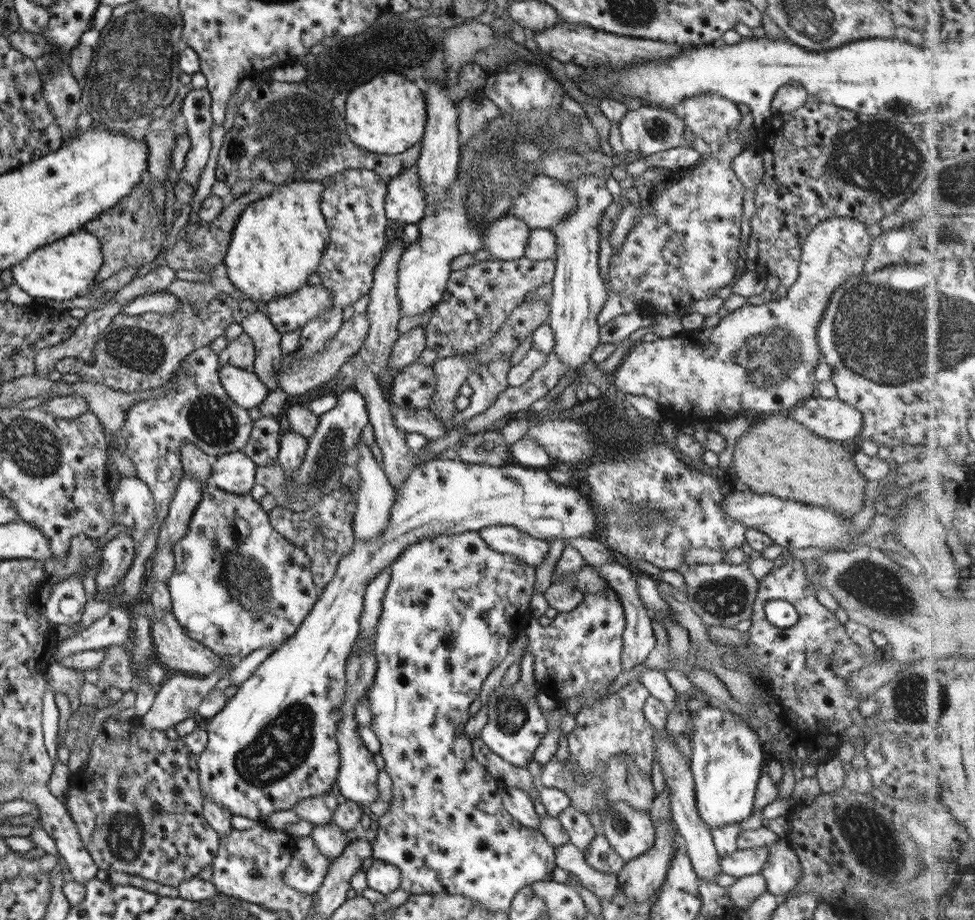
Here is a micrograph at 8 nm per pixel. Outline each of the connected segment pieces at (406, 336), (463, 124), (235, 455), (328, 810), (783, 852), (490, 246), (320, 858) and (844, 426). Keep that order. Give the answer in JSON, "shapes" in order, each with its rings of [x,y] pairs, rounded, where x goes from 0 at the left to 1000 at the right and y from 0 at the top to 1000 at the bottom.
{"shapes":[[[[434,352],[411,362],[405,368],[396,393],[398,400],[409,403],[418,396],[428,393],[431,383],[437,377],[433,357]]],[[[483,105],[475,107],[466,115],[471,152],[476,158],[485,145],[497,141],[503,130],[512,126],[512,120],[506,111],[498,109],[491,115]]],[[[242,490],[216,499],[214,523],[225,533],[239,538],[256,536],[263,507]]],[[[337,860],[330,864],[314,866],[298,879],[308,890],[313,890],[323,898],[337,895],[346,875],[346,867]]],[[[807,910],[797,911],[791,921],[785,940],[778,948],[788,967],[799,979],[803,979],[808,970],[815,965],[822,951],[821,937],[808,917]]],[[[516,235],[507,239],[494,252],[494,272],[506,278],[507,283],[522,284],[537,279],[544,248],[527,235]]],[[[317,908],[307,910],[304,912],[304,920],[296,939],[292,948],[289,949],[290,957],[305,970],[321,973],[331,959],[337,940],[336,933],[328,928],[327,923],[323,920],[323,916]]],[[[832,430],[813,442],[810,450],[830,470],[856,480],[880,475],[884,462],[882,448],[856,432]]]]}

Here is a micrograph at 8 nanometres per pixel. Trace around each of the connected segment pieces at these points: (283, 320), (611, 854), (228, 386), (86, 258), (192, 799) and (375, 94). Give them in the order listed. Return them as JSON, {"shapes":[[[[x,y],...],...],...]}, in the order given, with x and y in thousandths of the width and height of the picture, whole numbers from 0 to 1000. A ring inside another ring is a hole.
{"shapes":[[[[313,310],[298,320],[272,328],[282,361],[290,364],[315,352],[341,333],[338,317],[331,310]]],[[[610,908],[597,929],[602,941],[621,950],[632,951],[640,938],[618,908]]],[[[236,396],[222,399],[224,414],[239,439],[250,443],[263,443],[274,430],[272,422],[258,402],[246,401]]],[[[83,250],[41,267],[26,283],[10,290],[10,297],[13,307],[30,324],[51,324],[61,329],[88,320],[97,308],[96,300],[104,286],[102,260],[92,252]]],[[[138,778],[132,798],[128,787],[108,784],[106,796],[93,809],[90,825],[71,842],[68,883],[76,893],[85,922],[104,946],[144,952],[169,963],[186,961],[215,940],[225,910],[208,887],[207,863],[203,855],[201,822],[186,803],[169,802],[169,796],[145,789]],[[104,807],[116,817],[114,824],[104,822]]],[[[389,79],[356,100],[353,130],[357,151],[364,159],[387,167],[407,170],[431,153],[438,133],[435,101],[412,80]]]]}

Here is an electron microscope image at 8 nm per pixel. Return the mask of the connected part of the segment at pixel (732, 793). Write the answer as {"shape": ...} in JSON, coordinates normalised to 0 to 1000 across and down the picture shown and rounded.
{"shape":[[[731,764],[716,770],[709,779],[710,797],[706,832],[711,847],[712,873],[718,891],[729,900],[739,900],[745,896],[758,895],[772,883],[772,866],[776,847],[784,840],[786,818],[781,813],[778,800],[763,785],[762,779],[745,770],[737,771]]]}

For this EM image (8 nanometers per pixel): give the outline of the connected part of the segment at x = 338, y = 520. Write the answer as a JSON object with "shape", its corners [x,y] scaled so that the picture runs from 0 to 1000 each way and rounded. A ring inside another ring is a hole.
{"shape":[[[345,533],[330,540],[324,553],[319,552],[310,557],[307,552],[295,554],[292,550],[284,550],[274,558],[276,571],[280,576],[296,590],[306,593],[318,607],[318,623],[326,641],[330,641],[342,628],[348,608],[358,600],[363,590],[361,561],[354,557],[354,551],[356,548],[364,547],[363,537],[350,538]],[[325,570],[331,575],[325,575]]]}

